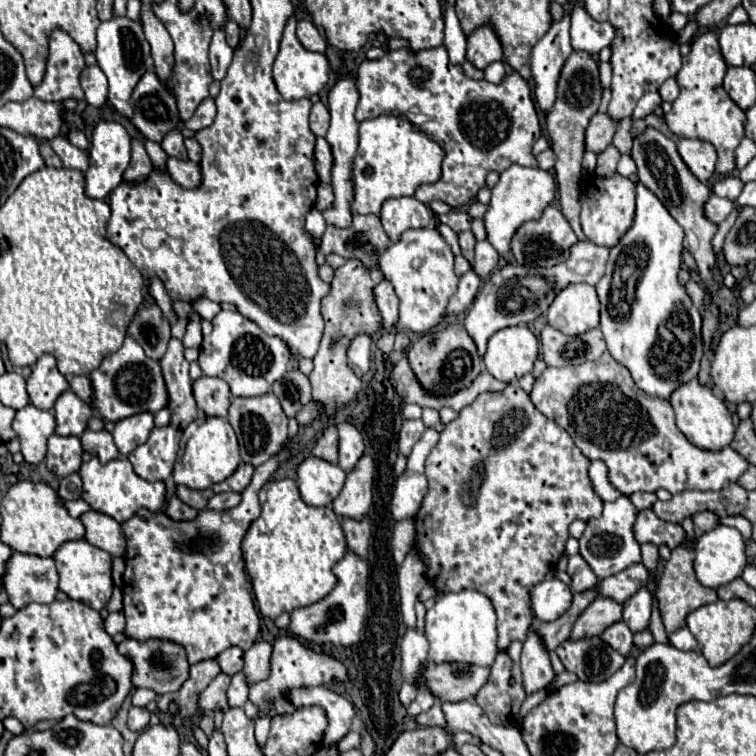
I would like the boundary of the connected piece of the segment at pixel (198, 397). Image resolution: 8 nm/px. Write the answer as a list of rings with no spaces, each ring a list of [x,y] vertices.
[[[202,376],[192,384],[194,400],[206,416],[226,416],[230,406],[230,388],[222,378]]]

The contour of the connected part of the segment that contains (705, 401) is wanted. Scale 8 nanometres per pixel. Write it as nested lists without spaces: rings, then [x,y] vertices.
[[[696,378],[676,388],[670,396],[670,404],[676,412],[676,426],[694,446],[704,450],[720,450],[732,442],[734,426],[724,400],[718,398],[712,388],[700,384]]]

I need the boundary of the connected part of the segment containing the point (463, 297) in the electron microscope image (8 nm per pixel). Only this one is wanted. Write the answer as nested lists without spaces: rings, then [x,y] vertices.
[[[474,270],[466,272],[466,274],[460,278],[460,282],[458,282],[456,294],[454,294],[454,296],[450,298],[450,302],[448,302],[446,316],[454,316],[454,314],[458,316],[458,314],[462,314],[462,312],[474,302],[478,288],[480,288],[480,278],[476,276],[476,272],[474,272]]]

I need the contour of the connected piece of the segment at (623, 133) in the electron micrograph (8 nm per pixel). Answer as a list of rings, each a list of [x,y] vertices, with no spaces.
[[[628,116],[628,118],[622,120],[622,124],[618,126],[616,136],[614,136],[614,140],[612,140],[612,144],[614,144],[622,154],[630,154],[630,142],[632,142],[630,128],[632,128],[632,116]]]

